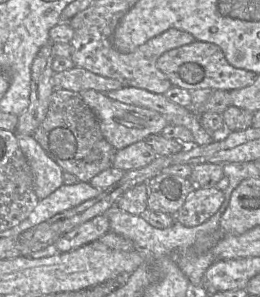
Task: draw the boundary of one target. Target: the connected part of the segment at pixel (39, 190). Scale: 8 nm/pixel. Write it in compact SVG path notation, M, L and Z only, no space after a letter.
M16 132L16 138L33 173L35 194L42 200L64 184L64 171L47 155L32 135Z

